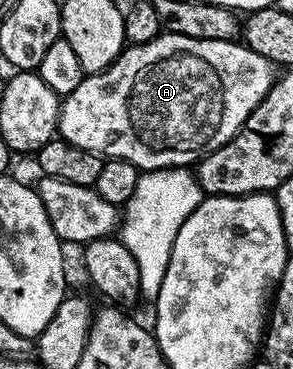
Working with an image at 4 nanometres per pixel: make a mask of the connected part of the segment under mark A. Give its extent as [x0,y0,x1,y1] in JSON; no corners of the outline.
[57,31,274,170]

